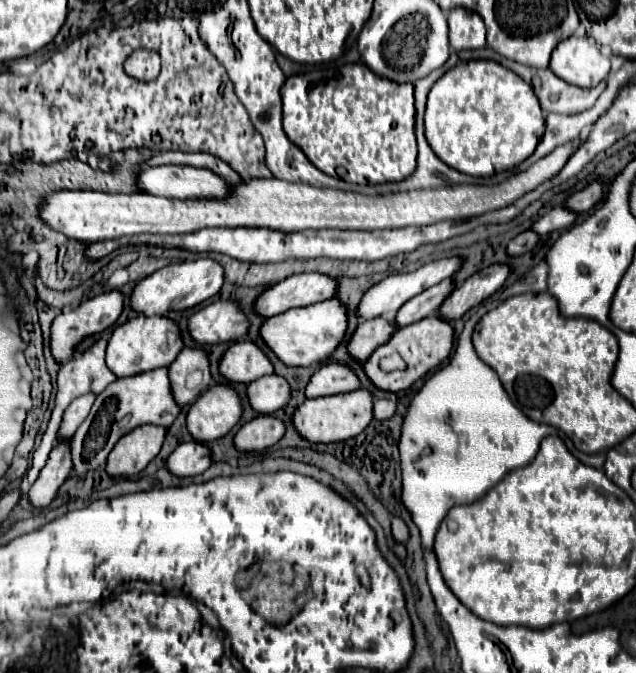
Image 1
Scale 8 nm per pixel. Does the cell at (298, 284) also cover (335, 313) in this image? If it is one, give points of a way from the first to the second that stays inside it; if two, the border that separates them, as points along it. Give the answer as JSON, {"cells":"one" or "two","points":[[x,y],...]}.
{"cells":"two","points":[[266,320],[294,308],[308,307],[313,305],[313,303],[320,303],[321,301],[335,298]]}

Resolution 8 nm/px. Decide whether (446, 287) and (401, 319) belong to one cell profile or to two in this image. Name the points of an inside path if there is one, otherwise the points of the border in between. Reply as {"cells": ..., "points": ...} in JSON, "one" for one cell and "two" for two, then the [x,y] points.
{"cells":"one","points":[[415,302]]}

